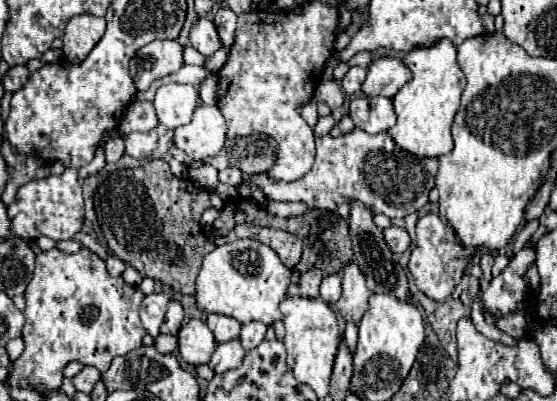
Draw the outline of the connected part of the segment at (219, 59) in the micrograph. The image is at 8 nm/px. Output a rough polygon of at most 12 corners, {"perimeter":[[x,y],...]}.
{"perimeter":[[227,49],[207,57],[205,67],[219,71],[225,65]]}

